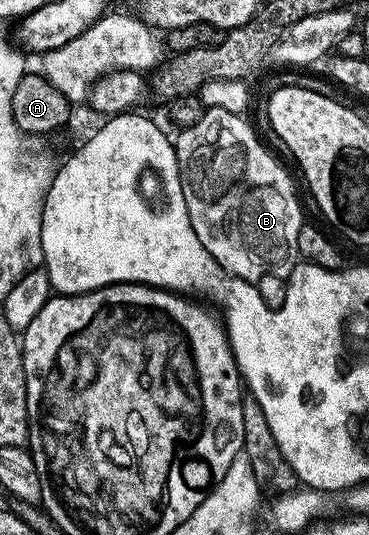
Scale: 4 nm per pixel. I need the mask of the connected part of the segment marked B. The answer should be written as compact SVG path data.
M205 109L194 127L179 130L175 138L176 158L180 168L182 195L194 227L194 235L202 247L233 277L260 283L263 277L287 279L300 261L298 231L306 223L292 186L292 177L268 154L268 149L256 138L256 133L238 113L221 109Z

